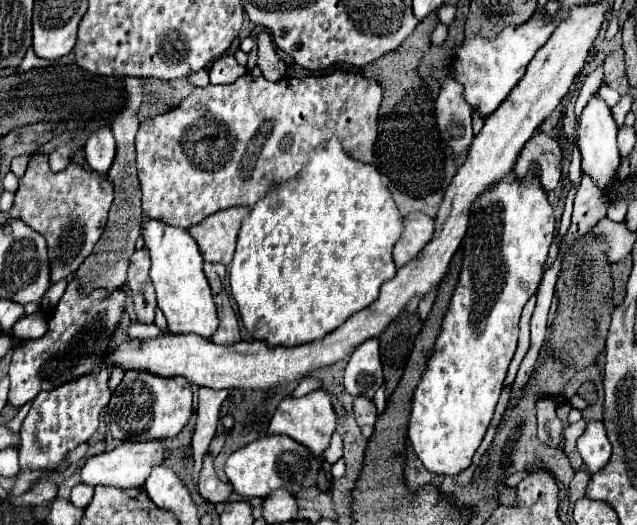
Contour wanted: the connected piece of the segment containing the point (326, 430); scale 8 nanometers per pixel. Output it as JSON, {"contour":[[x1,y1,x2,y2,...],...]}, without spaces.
{"contour":[[314,390,302,398,294,398,292,394,284,396,268,424,268,434,284,434,294,438,296,442,304,442,304,446,308,446,314,454,318,454,318,458,322,458,322,452,328,448,334,428,336,428,336,414,332,410,328,392]]}

